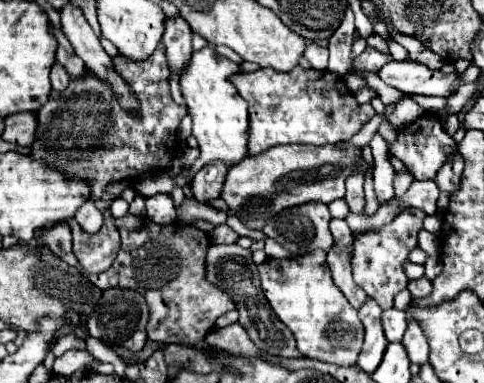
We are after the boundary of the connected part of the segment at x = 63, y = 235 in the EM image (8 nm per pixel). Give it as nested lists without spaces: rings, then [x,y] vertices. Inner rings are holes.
[[[58,222],[50,228],[40,230],[40,240],[62,260],[66,260],[70,266],[82,270],[82,266],[76,262],[76,256],[72,254],[72,236],[66,222]]]

